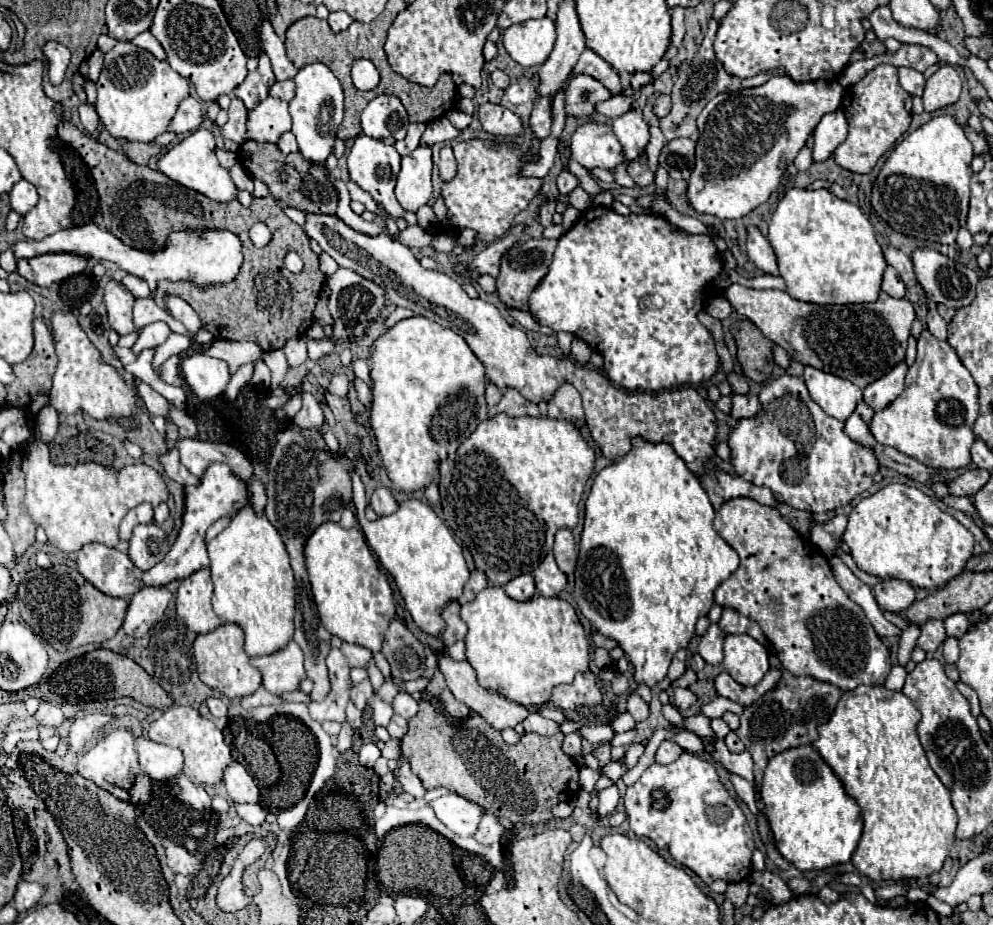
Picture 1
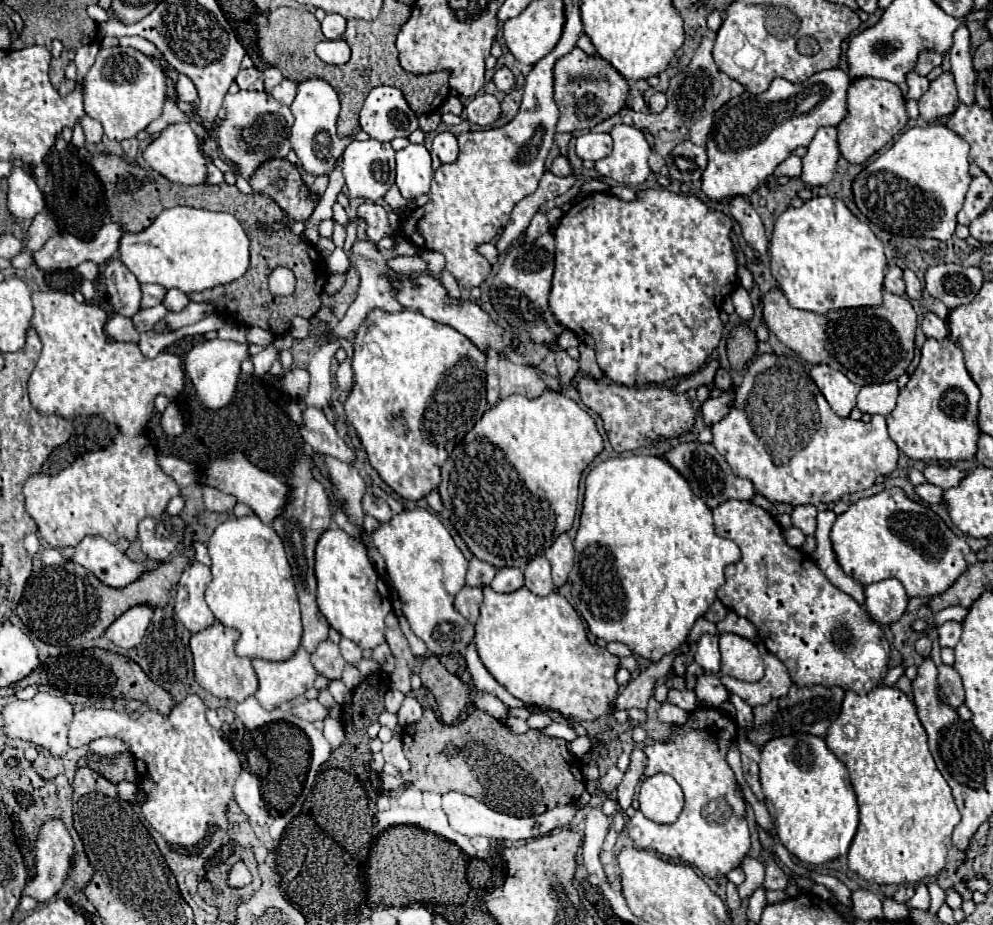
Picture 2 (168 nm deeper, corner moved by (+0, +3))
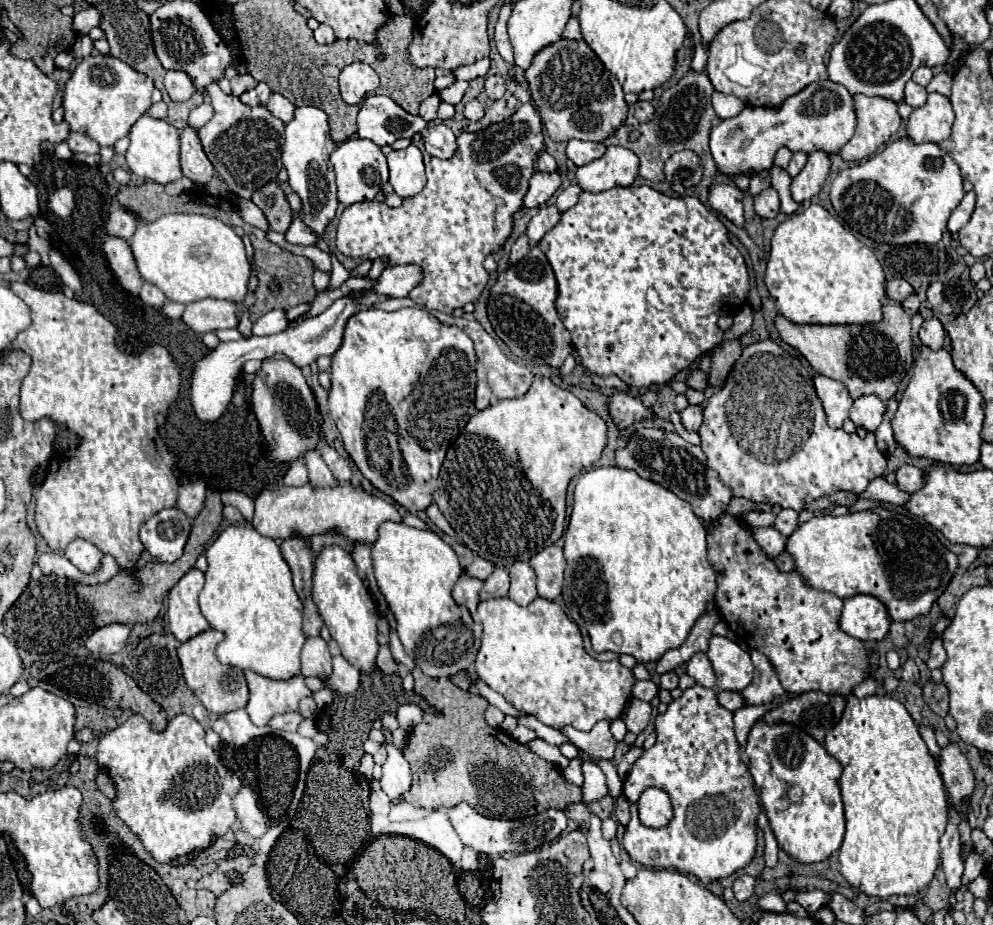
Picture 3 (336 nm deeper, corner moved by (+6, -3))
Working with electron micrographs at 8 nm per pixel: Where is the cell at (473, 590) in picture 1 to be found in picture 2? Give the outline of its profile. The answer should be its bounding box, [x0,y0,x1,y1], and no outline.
[466,557,496,587]

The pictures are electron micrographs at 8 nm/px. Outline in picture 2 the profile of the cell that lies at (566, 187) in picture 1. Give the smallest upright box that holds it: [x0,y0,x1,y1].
[550,157,572,177]

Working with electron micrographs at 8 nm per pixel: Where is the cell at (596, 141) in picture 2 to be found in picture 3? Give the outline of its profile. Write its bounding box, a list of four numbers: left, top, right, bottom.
[566,139,606,165]

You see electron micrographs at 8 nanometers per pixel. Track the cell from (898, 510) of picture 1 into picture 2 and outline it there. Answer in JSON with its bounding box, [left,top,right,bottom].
[830,487,970,597]

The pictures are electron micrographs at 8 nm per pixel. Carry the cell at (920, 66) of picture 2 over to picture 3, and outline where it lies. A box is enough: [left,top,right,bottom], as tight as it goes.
[912,67,932,87]

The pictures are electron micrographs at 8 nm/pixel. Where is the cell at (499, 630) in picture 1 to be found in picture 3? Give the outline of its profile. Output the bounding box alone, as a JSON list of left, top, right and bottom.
[474,597,636,731]

